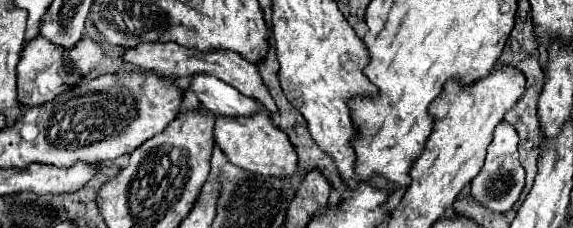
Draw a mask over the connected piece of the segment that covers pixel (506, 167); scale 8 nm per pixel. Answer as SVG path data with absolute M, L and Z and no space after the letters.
M509 122L497 124L493 142L487 148L485 164L481 172L471 180L471 194L475 196L475 200L479 200L481 204L485 204L495 212L507 212L519 200L525 186L525 170L519 164L517 142L519 142L519 136L515 134L515 128Z

